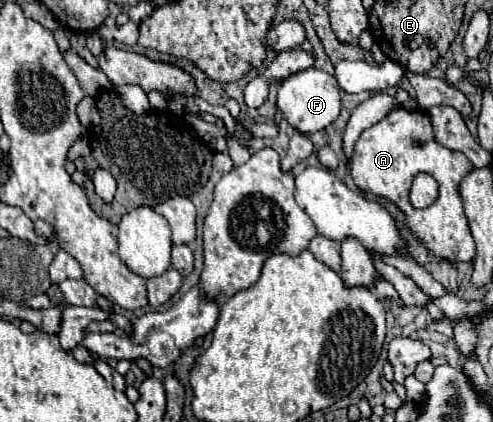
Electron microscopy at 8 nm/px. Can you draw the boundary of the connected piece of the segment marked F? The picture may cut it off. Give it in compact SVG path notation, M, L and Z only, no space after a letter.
M308 68L288 76L278 90L278 108L284 112L284 118L302 134L318 132L332 124L340 114L340 88L332 74L320 68Z

